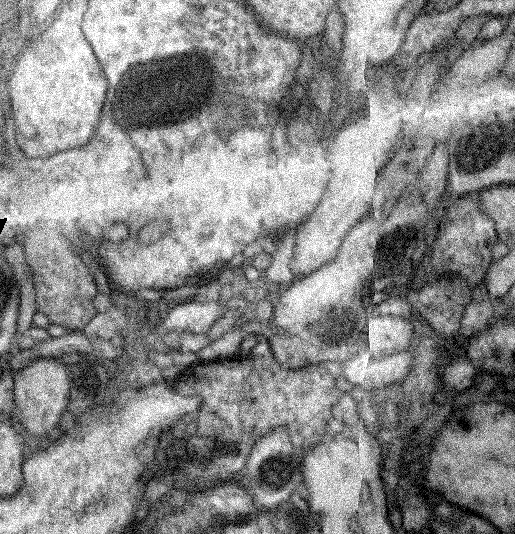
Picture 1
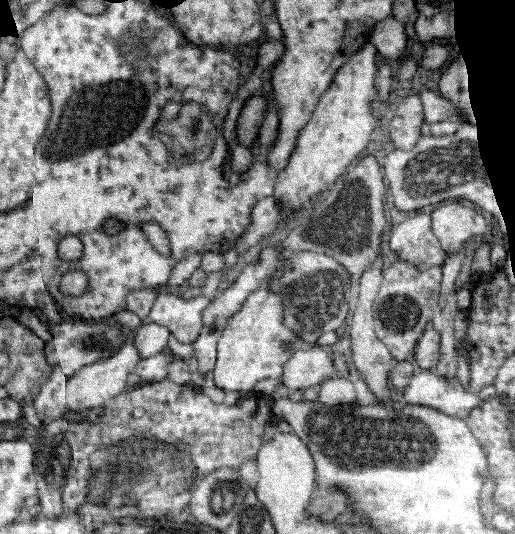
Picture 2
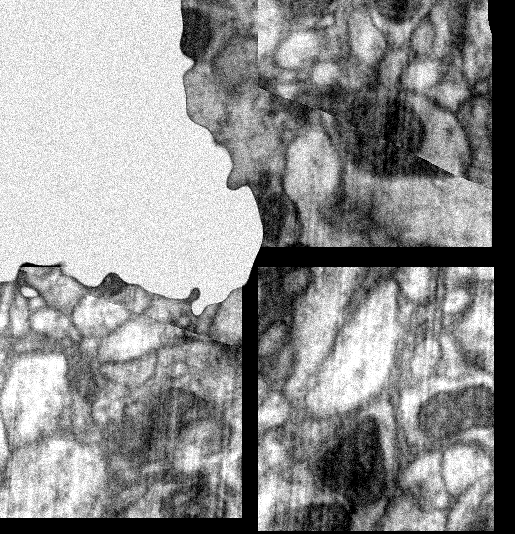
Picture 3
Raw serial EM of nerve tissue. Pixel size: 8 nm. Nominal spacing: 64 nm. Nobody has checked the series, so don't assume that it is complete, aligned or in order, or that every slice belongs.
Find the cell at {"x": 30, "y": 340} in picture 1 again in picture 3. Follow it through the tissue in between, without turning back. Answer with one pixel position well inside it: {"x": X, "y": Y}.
{"x": 48, "y": 322}

